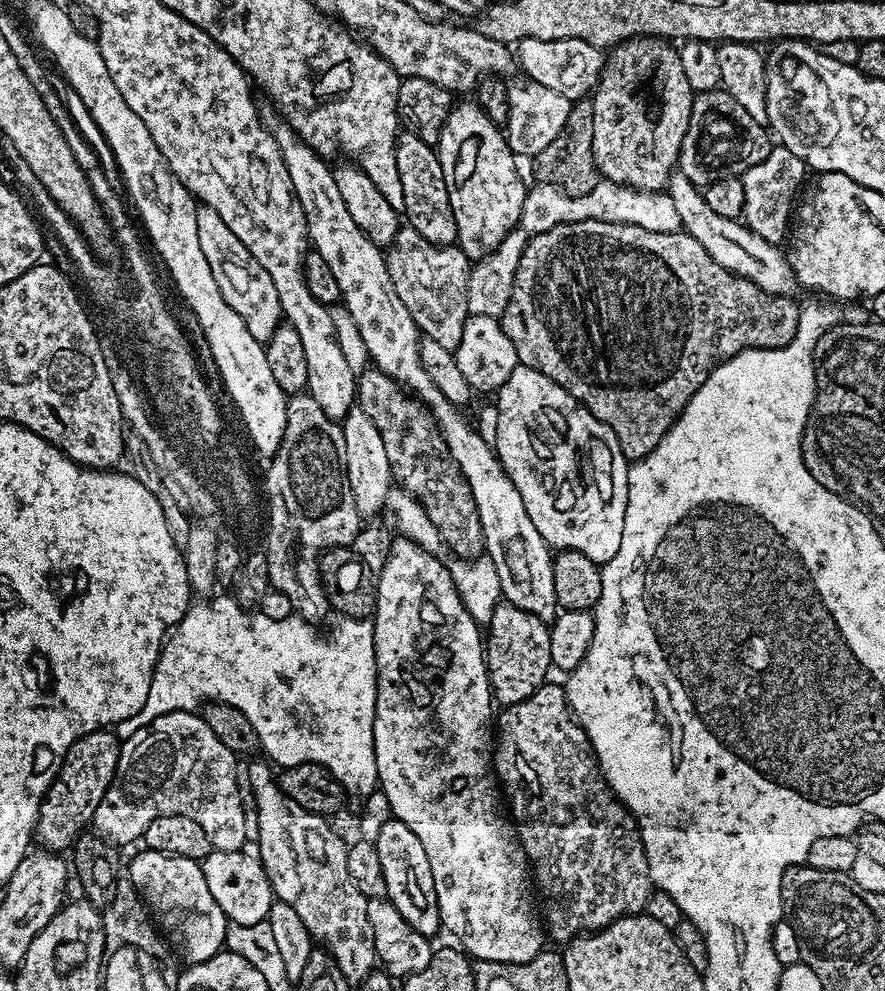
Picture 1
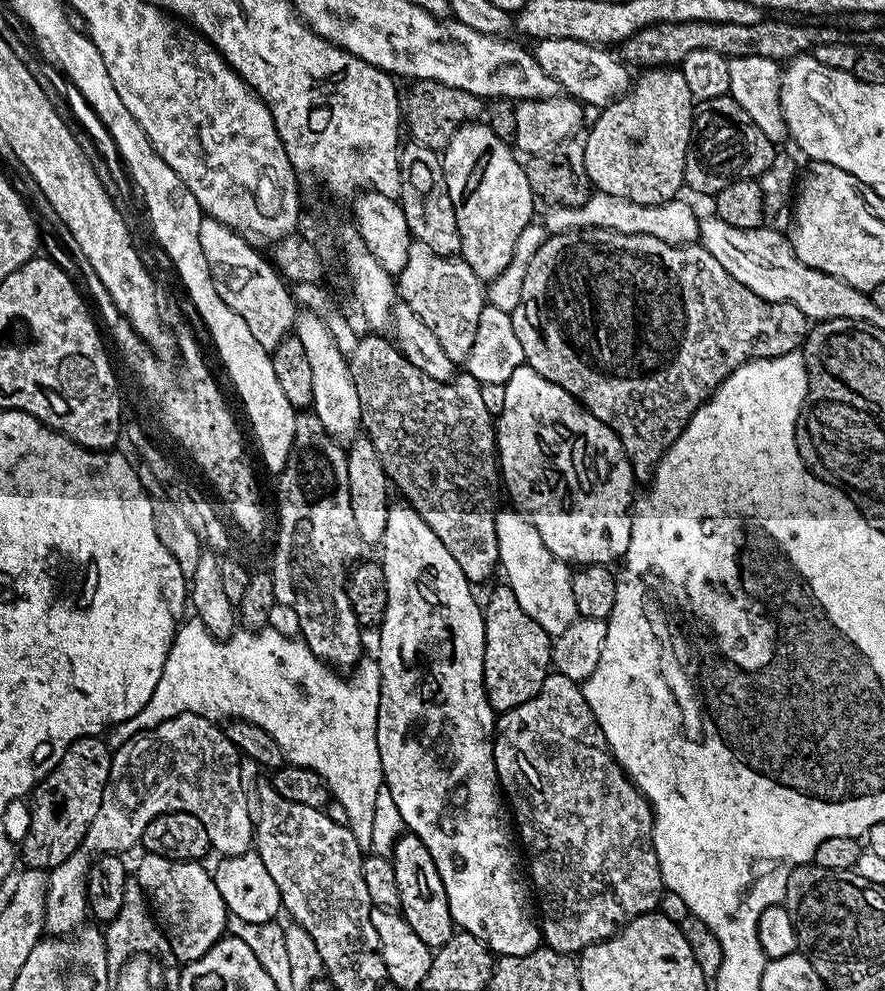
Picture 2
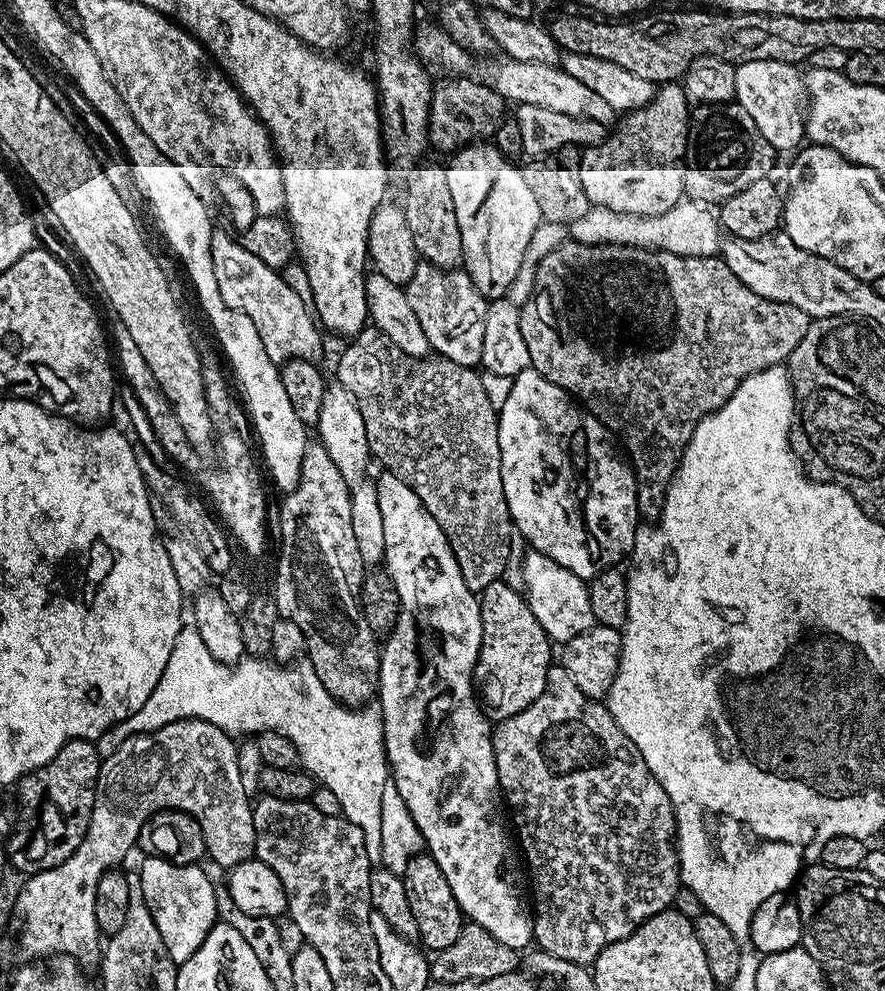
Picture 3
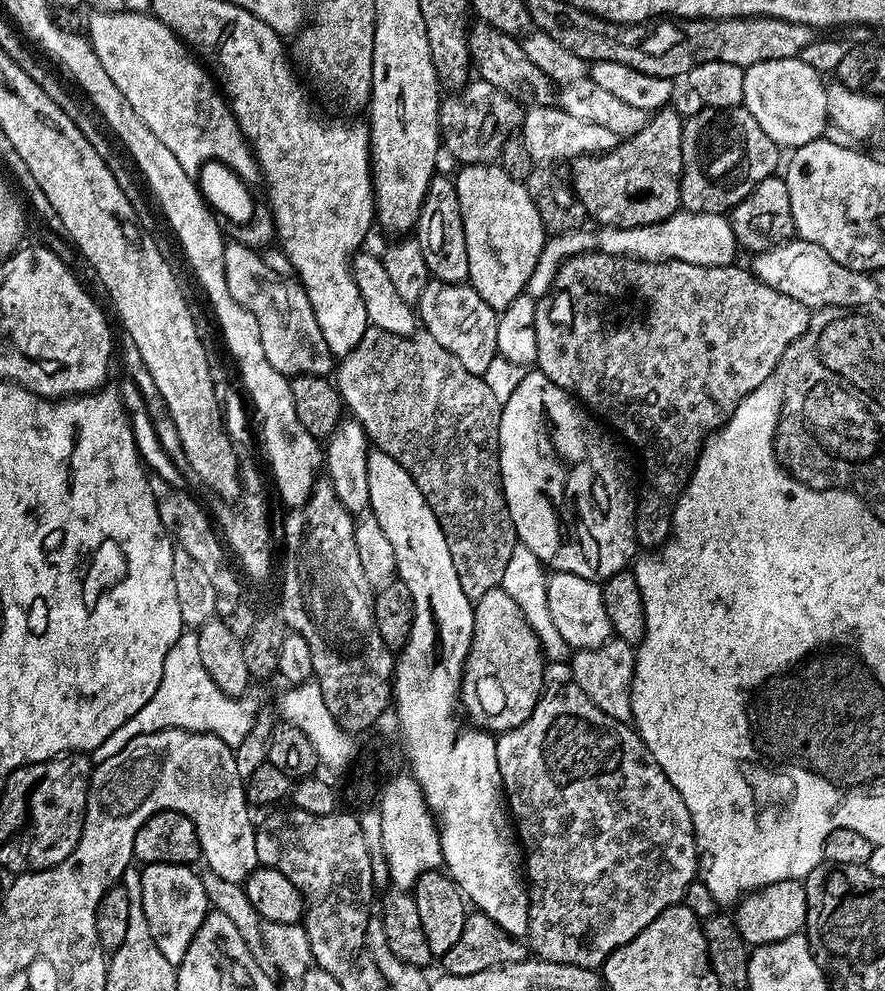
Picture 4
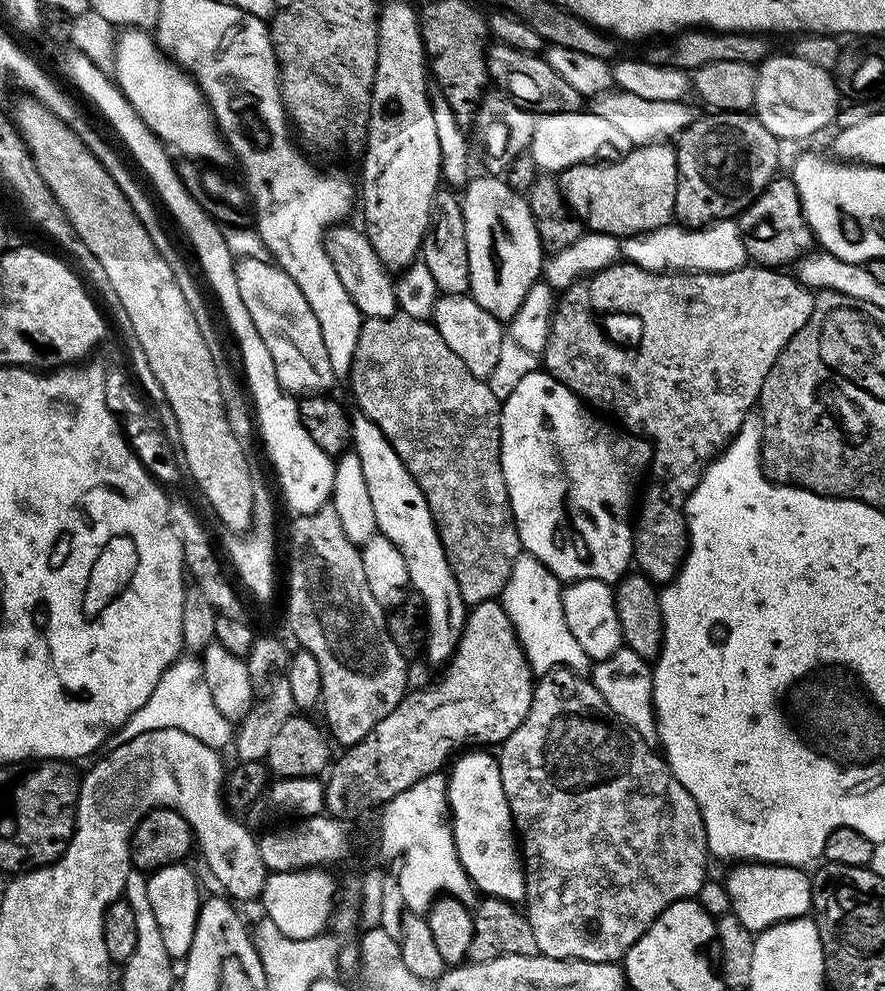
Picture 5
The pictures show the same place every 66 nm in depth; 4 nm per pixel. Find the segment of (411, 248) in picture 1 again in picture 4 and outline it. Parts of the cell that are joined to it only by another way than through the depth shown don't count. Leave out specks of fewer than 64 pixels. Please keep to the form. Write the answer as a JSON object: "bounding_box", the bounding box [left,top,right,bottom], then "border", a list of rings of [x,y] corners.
{"bounding_box":[418,279,498,376],"border":[[[429,279],[428,285],[422,290],[418,305],[418,320],[423,331],[429,332],[434,342],[446,346],[466,370],[475,376],[483,376],[492,359],[498,356],[496,351],[496,322],[498,319],[497,309],[491,308],[480,295],[472,289],[471,283],[443,284],[441,280]]]}

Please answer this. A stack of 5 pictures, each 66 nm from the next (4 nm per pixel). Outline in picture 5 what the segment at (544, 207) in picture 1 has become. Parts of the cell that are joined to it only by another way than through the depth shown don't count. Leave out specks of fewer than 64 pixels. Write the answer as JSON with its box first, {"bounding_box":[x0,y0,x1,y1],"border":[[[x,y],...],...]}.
{"bounding_box":[621,219,747,273],"border":[[[735,219],[720,220],[702,229],[671,224],[646,235],[629,236],[621,241],[621,257],[647,272],[712,272],[726,273],[747,263],[747,252]]]}

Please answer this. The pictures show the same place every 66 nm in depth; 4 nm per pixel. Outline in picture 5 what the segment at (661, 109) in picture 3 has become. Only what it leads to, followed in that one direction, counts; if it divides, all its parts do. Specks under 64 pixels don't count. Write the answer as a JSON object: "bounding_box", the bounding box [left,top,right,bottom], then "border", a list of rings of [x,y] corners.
{"bounding_box":[559,142,678,238],"border":[[[668,142],[642,144],[613,160],[613,164],[575,164],[559,173],[560,192],[585,229],[625,238],[671,225],[678,194],[675,147]]]}

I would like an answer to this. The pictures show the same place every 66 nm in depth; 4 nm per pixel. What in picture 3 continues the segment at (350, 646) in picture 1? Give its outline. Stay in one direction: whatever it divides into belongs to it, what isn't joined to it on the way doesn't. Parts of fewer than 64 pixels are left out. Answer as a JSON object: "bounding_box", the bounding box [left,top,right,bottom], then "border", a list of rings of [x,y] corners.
{"bounding_box":[95,627,424,874],"border":[[[181,627],[174,642],[174,650],[170,650],[170,662],[166,662],[166,670],[162,670],[162,678],[158,678],[158,686],[154,686],[154,694],[142,702],[142,710],[103,732],[100,739],[95,741],[96,749],[101,758],[109,756],[129,736],[153,732],[185,718],[205,720],[229,734],[277,732],[290,738],[298,750],[299,763],[304,770],[337,795],[341,815],[362,830],[367,858],[373,867],[383,865],[392,872],[403,874],[413,856],[424,848],[424,838],[413,822],[402,794],[398,794],[395,787],[389,786],[390,769],[385,754],[384,720],[379,703],[370,702],[358,709],[344,707],[329,694],[326,686],[322,686],[311,662],[292,662],[285,666],[268,658],[245,658],[235,666],[223,664],[214,658],[214,654],[210,654],[210,650],[206,650],[206,642],[202,642],[195,627]]]}

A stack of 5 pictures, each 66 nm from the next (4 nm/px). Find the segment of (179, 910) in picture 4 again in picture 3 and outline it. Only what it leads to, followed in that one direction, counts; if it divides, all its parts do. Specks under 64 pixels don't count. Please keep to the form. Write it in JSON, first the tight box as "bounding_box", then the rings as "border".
{"bounding_box":[138,856,218,966],"border":[[[157,856],[147,857],[138,868],[145,904],[153,915],[154,924],[162,936],[166,954],[177,966],[184,964],[218,923],[215,906],[217,885],[194,864],[172,864]]]}

